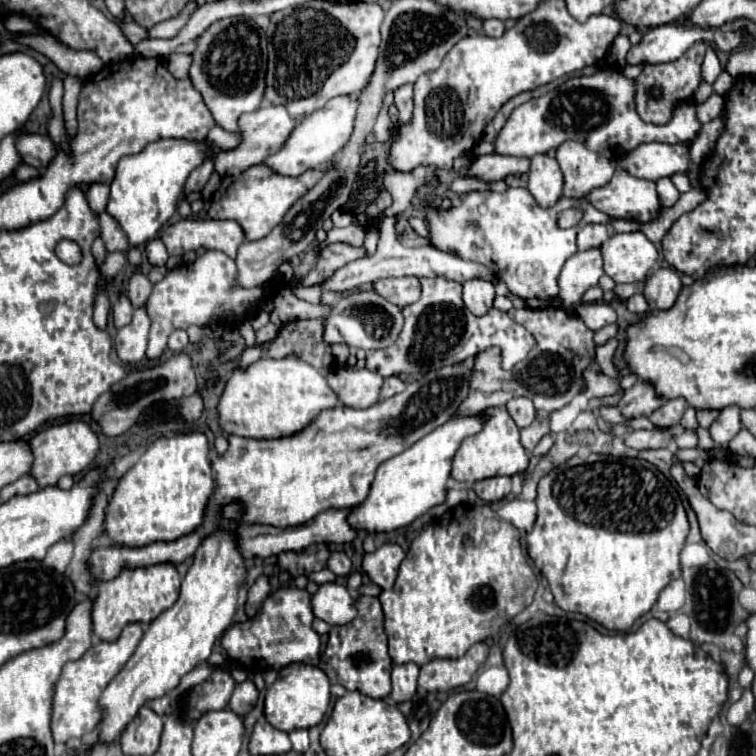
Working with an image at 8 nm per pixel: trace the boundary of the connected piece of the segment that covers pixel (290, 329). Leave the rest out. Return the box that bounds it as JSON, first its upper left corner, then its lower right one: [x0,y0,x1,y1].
[268,318,348,370]

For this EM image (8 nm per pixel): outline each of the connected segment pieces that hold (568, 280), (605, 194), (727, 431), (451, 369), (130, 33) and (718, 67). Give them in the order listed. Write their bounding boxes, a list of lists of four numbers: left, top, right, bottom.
[[560,248,604,308],[586,168,660,222],[710,406,742,446],[212,358,474,528],[122,20,148,46],[702,48,722,84]]

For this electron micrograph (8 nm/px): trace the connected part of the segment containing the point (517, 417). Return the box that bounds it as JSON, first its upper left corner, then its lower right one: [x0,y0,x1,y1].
[506,398,536,428]

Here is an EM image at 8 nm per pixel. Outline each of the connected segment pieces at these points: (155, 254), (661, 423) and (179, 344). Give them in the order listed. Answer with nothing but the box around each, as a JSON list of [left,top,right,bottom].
[[146,238,168,266],[650,398,686,428],[168,330,188,354]]

